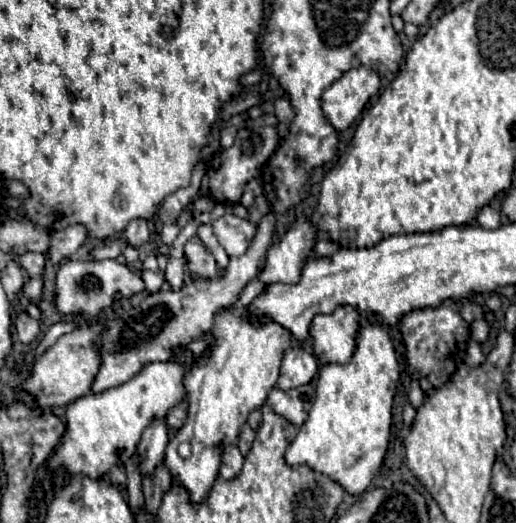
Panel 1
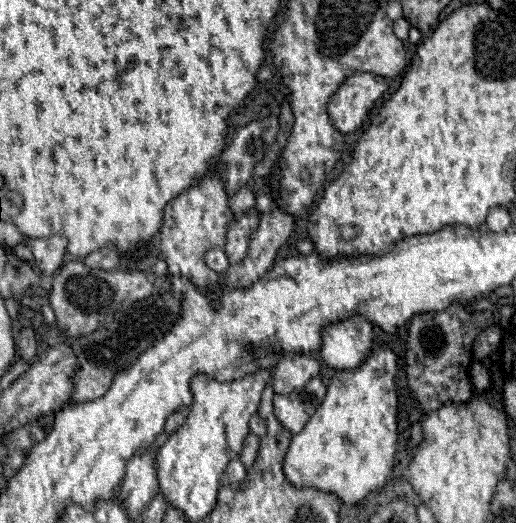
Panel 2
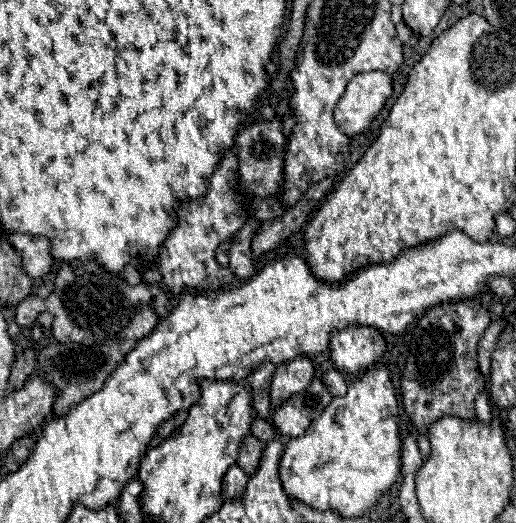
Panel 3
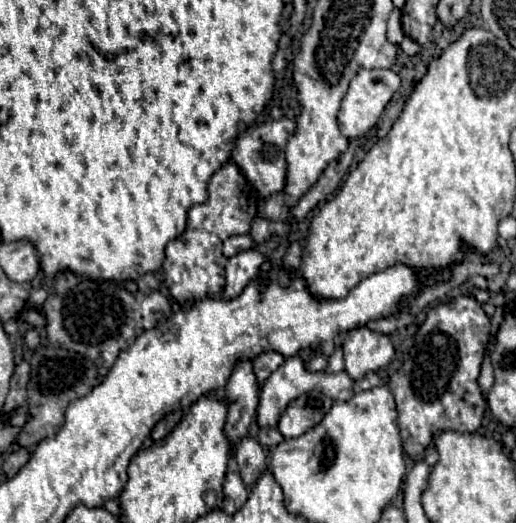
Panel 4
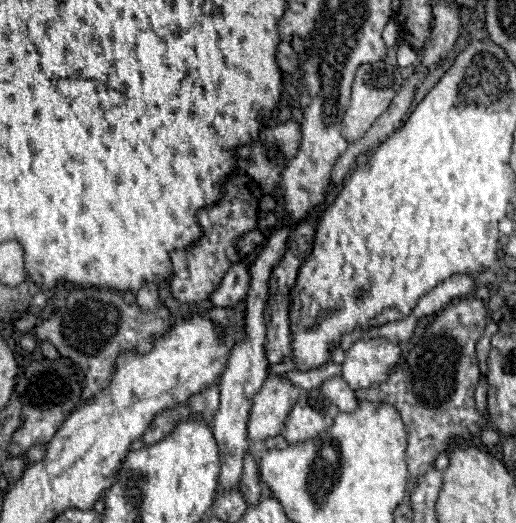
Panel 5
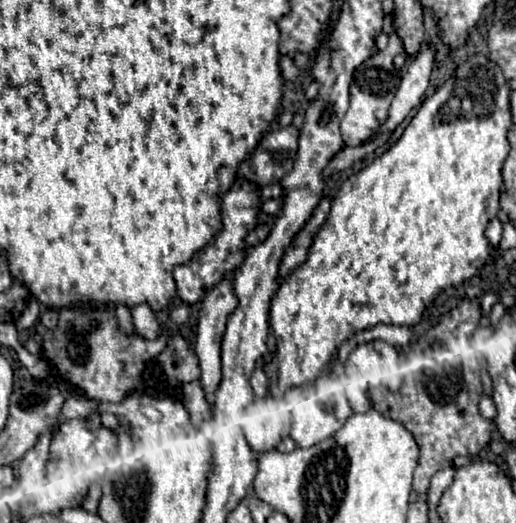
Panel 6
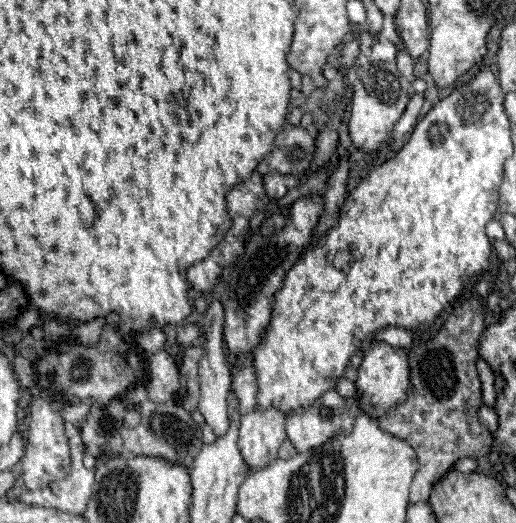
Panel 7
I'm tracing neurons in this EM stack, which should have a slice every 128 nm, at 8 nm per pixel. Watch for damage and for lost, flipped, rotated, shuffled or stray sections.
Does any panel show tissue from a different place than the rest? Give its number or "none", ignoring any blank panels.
none

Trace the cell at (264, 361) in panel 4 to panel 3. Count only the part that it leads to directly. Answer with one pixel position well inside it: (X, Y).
(259, 382)

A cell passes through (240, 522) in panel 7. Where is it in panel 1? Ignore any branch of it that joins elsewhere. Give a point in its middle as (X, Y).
(232, 466)

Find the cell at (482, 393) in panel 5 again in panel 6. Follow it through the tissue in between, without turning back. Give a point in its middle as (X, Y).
(488, 409)

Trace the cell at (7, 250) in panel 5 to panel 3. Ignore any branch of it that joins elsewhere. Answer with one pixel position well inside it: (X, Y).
(35, 250)

